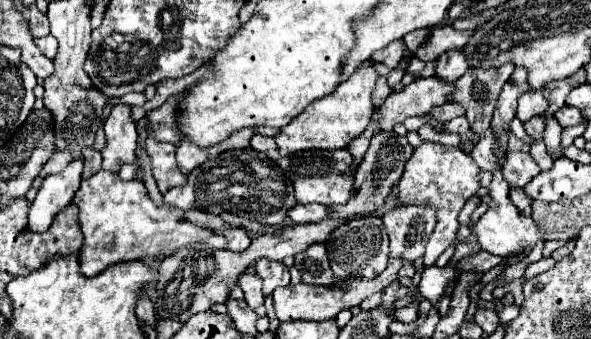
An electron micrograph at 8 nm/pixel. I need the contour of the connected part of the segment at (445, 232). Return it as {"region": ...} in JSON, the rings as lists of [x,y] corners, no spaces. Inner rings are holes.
{"region":[[[422,140],[412,158],[406,162],[406,170],[396,184],[396,206],[428,206],[436,212],[436,228],[426,244],[426,252],[422,258],[424,266],[434,266],[436,258],[456,240],[460,228],[458,214],[464,208],[464,202],[476,196],[480,188],[480,172],[482,170],[470,154],[462,152],[456,146],[444,146],[432,140]]]}

